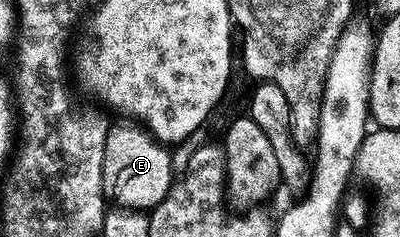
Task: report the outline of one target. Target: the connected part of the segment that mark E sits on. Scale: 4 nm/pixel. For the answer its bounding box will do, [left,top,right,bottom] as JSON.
[102,123,174,211]

